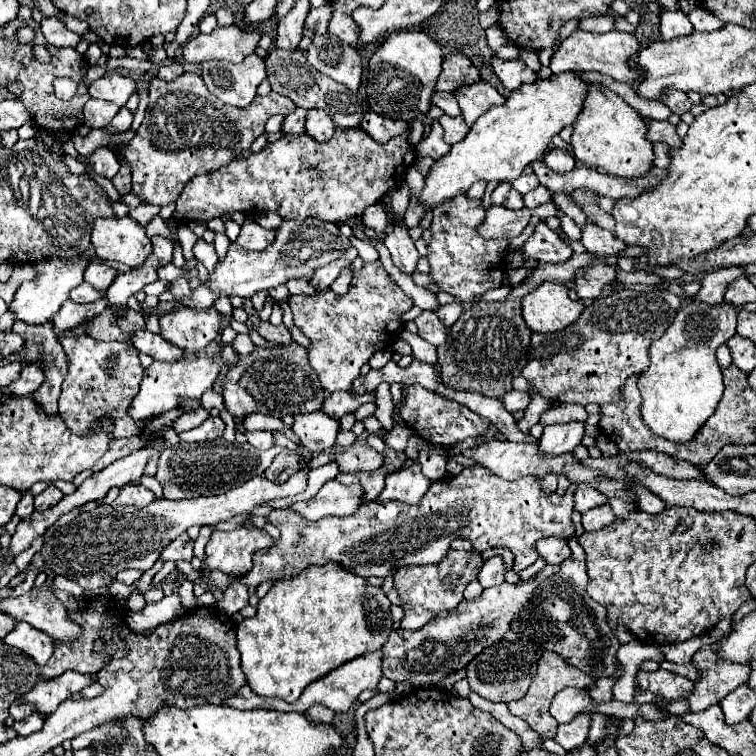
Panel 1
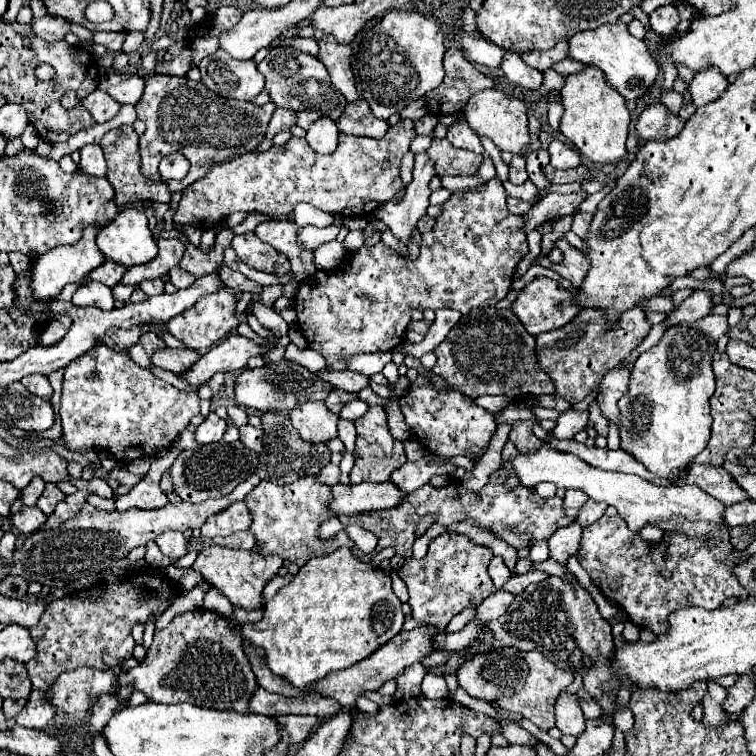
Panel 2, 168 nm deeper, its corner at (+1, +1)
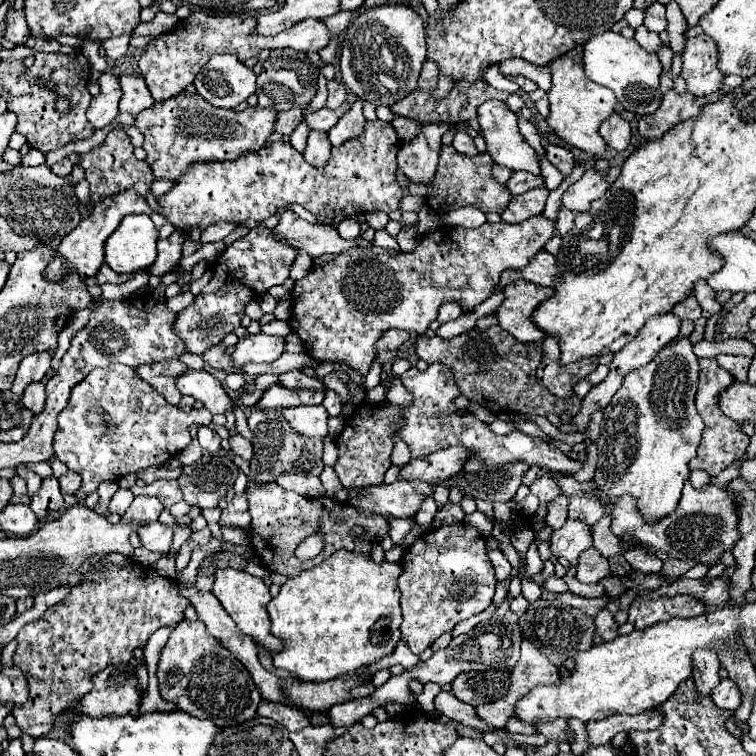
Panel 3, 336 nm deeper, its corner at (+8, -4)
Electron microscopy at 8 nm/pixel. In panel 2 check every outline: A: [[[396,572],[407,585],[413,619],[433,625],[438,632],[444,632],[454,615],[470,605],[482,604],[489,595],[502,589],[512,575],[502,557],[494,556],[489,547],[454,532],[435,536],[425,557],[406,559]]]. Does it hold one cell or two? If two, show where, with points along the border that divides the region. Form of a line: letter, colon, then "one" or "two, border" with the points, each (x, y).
A: two, border (494, 556), (486, 566), (486, 571), (496, 589)

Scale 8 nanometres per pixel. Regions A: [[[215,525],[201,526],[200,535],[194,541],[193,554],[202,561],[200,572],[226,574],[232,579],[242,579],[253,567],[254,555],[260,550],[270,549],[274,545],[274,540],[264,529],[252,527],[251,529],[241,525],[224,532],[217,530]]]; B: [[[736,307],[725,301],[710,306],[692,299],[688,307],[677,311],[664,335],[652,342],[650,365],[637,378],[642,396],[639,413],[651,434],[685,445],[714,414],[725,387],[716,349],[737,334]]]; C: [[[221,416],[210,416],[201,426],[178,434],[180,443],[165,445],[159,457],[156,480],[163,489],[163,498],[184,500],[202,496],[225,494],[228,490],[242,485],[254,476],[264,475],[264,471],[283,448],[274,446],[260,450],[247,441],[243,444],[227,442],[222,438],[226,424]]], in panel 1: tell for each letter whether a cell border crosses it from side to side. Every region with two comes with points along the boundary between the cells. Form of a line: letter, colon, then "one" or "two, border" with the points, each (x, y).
A: two, border (215, 529), (205, 544), (202, 560)
B: one
C: two, border (221, 437), (202, 442), (180, 441)

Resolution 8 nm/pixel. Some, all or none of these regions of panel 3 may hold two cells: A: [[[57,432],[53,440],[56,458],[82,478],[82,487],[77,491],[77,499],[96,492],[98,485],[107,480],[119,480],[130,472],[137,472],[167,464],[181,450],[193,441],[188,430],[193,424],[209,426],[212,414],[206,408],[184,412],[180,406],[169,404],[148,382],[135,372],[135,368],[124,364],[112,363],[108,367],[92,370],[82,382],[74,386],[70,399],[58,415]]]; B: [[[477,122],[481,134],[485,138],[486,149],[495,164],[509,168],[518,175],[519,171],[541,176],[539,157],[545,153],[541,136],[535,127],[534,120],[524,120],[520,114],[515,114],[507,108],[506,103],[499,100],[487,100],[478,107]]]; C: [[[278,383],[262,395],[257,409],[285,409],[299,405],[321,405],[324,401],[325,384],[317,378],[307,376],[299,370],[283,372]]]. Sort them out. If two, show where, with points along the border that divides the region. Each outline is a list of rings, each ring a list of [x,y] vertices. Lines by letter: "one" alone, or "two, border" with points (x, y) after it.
A: one
B: two, border (517, 114), (516, 122), (521, 135), (539, 156)
C: two, border (276, 383), (291, 388), (322, 389), (324, 391)

